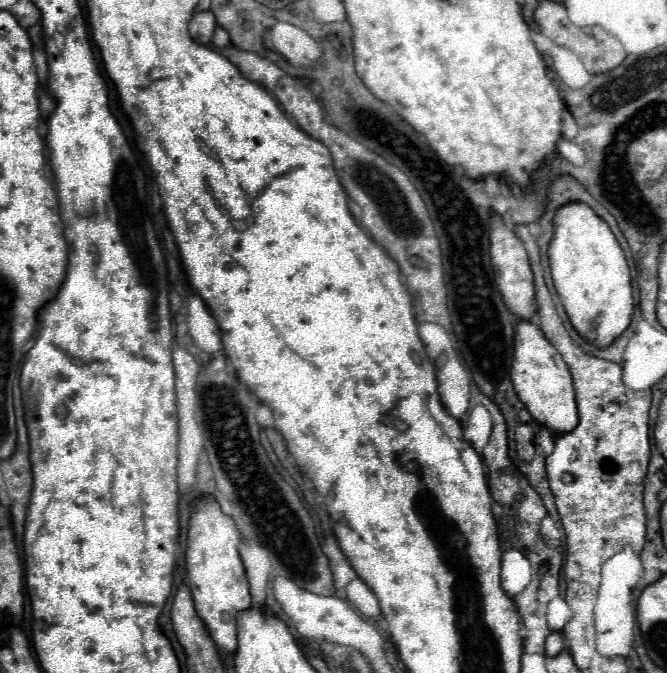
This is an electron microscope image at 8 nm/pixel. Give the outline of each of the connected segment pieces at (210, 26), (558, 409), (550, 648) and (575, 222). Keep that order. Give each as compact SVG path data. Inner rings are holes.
M210 11L196 13L190 21L190 37L200 45L210 43L212 35L214 35L214 29L216 29L216 21L214 21L214 15Z
M520 321L516 327L516 343L514 343L514 361L512 361L512 383L514 389L524 401L526 409L534 417L534 421L546 427L554 437L556 433L572 433L578 425L578 409L572 387L572 375L564 365L560 353L546 341L546 337L536 329L532 321Z
M552 631L546 639L546 655L558 655L562 651L562 633Z
M584 203L560 207L554 225L556 233L548 255L558 297L578 335L604 349L604 345L612 345L628 329L634 311L632 281L624 251L610 227Z

